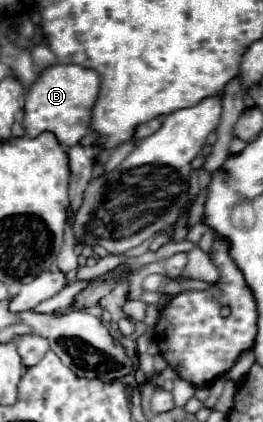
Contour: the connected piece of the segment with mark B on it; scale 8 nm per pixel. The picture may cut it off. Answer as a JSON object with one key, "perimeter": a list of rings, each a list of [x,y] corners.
{"perimeter":[[[76,64],[48,66],[32,84],[24,104],[24,128],[28,136],[54,132],[62,146],[74,146],[90,130],[90,112],[100,88],[100,76],[94,70]]]}

